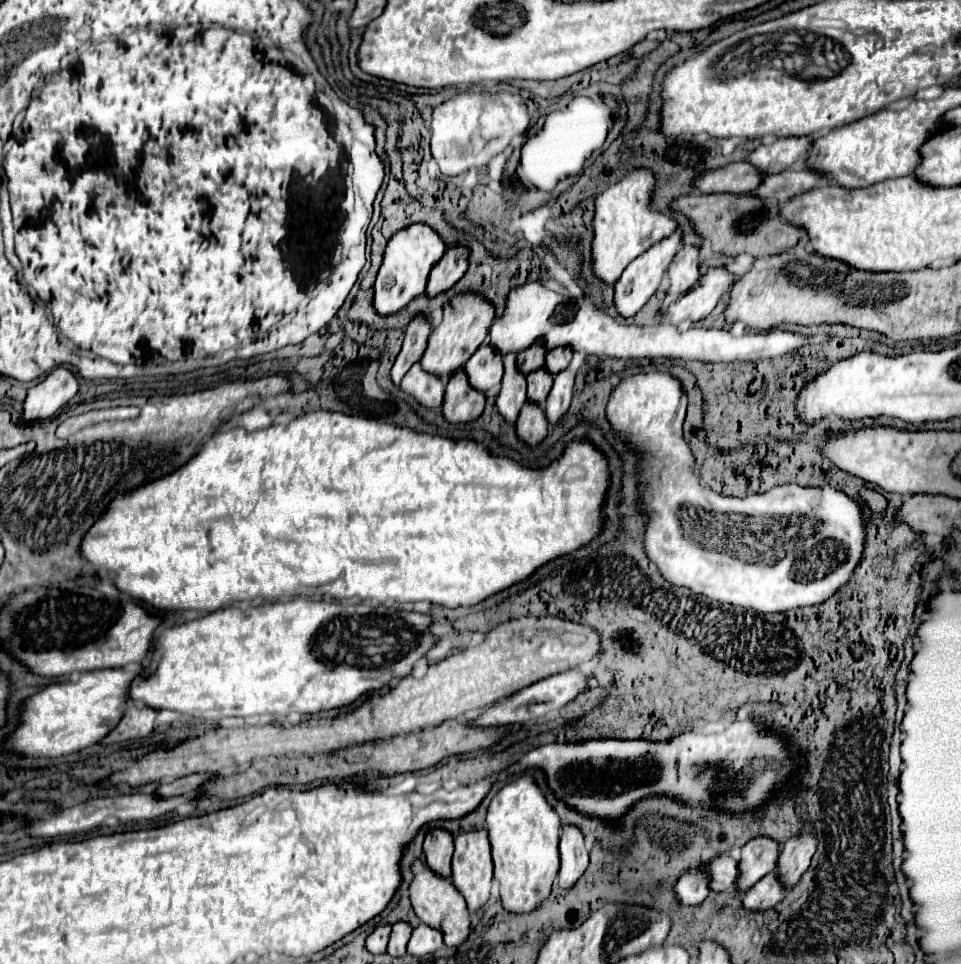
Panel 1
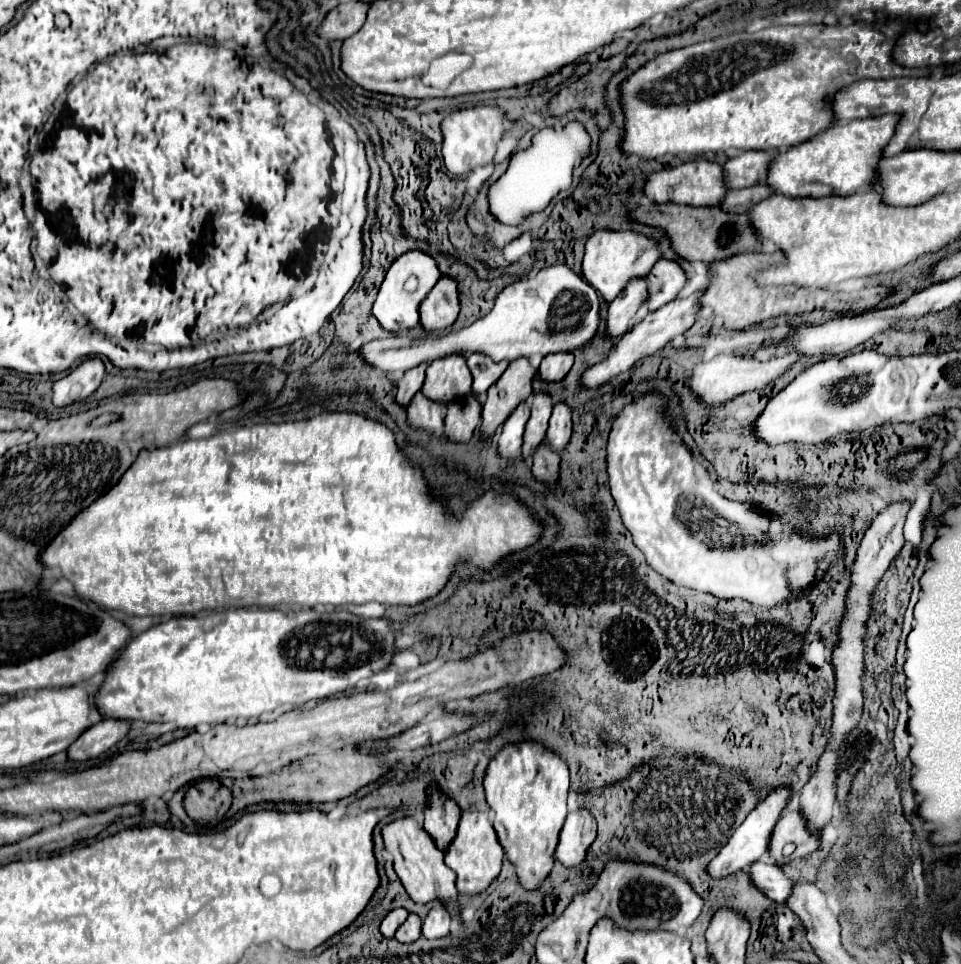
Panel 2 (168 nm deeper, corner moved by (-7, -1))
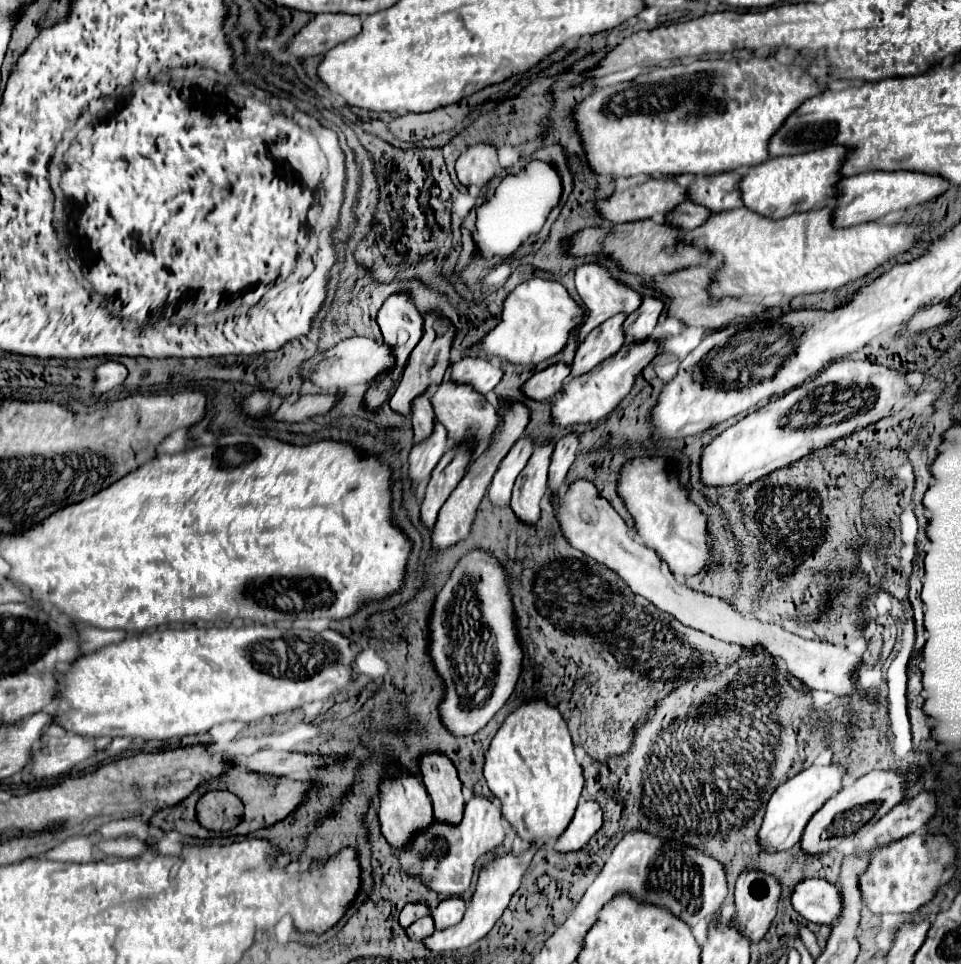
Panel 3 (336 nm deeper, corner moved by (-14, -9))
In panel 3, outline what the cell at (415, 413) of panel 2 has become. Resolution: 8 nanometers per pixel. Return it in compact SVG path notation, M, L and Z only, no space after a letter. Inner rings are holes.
M435 421L435 431L423 443L413 443L409 455L409 477L415 485L423 485L443 453L447 451L447 431L441 423Z

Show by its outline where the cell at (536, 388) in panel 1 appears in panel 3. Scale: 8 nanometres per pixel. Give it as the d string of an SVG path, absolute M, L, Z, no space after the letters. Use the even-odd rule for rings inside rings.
M543 441L535 447L527 467L521 471L513 487L511 509L525 523L537 523L541 513L541 499L547 493L547 469L553 453L553 443Z

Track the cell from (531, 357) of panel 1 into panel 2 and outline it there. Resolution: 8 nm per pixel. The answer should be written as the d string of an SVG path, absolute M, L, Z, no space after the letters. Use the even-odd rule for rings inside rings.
M516 359L488 389L488 399L482 407L482 425L480 425L480 435L484 441L492 439L504 425L504 421L510 417L510 413L524 399L530 397L534 375L536 369L532 369L526 359Z

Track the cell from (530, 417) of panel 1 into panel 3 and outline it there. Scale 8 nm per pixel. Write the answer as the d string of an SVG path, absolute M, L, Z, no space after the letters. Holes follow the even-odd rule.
M577 481L571 483L563 497L549 495L549 505L553 507L555 519L565 535L565 539L571 543L571 547L583 551L585 555L593 557L595 561L607 565L609 569L617 571L621 579L627 581L627 585L655 603L661 611L671 613L681 623L699 629L715 639L737 643L743 647L765 647L771 655L779 655L787 661L789 671L801 679L809 689L821 689L821 691L833 691L837 695L853 695L859 689L859 679L855 669L861 665L861 659L853 653L849 653L843 647L835 647L825 641L807 641L799 635L785 631L783 627L775 623L763 623L755 617L747 619L743 617L733 605L725 603L719 597L711 597L699 591L689 589L687 585L679 583L675 575L669 571L669 567L655 555L655 551L647 549L643 543L637 543L625 525L625 521L617 515L617 511L597 493L595 485L591 481Z

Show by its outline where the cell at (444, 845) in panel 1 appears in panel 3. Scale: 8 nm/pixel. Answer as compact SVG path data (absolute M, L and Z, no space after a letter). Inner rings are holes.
M425 755L421 757L421 777L433 801L435 819L445 825L457 825L463 819L465 801L453 763L445 755Z

